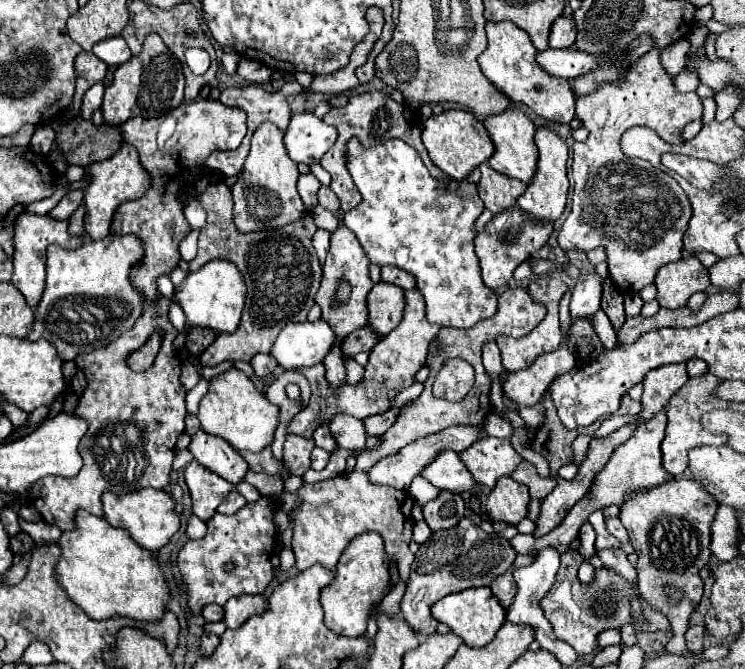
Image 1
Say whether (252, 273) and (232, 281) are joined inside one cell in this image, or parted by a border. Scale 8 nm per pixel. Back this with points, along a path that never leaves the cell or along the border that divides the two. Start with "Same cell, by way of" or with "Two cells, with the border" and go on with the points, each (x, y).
Two cells, with the border (190, 272), (198, 271), (209, 261), (224, 259), (236, 265), (243, 276), (247, 292), (239, 328), (234, 333), (218, 334)

